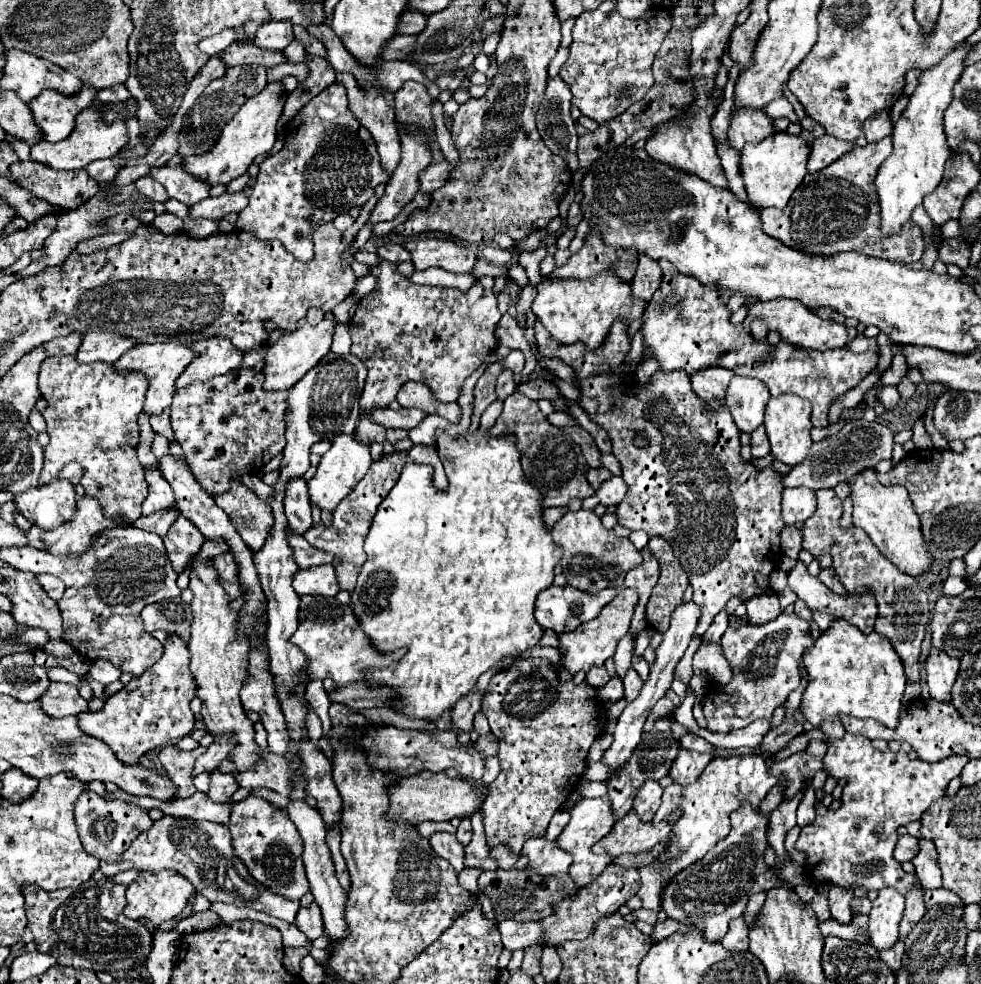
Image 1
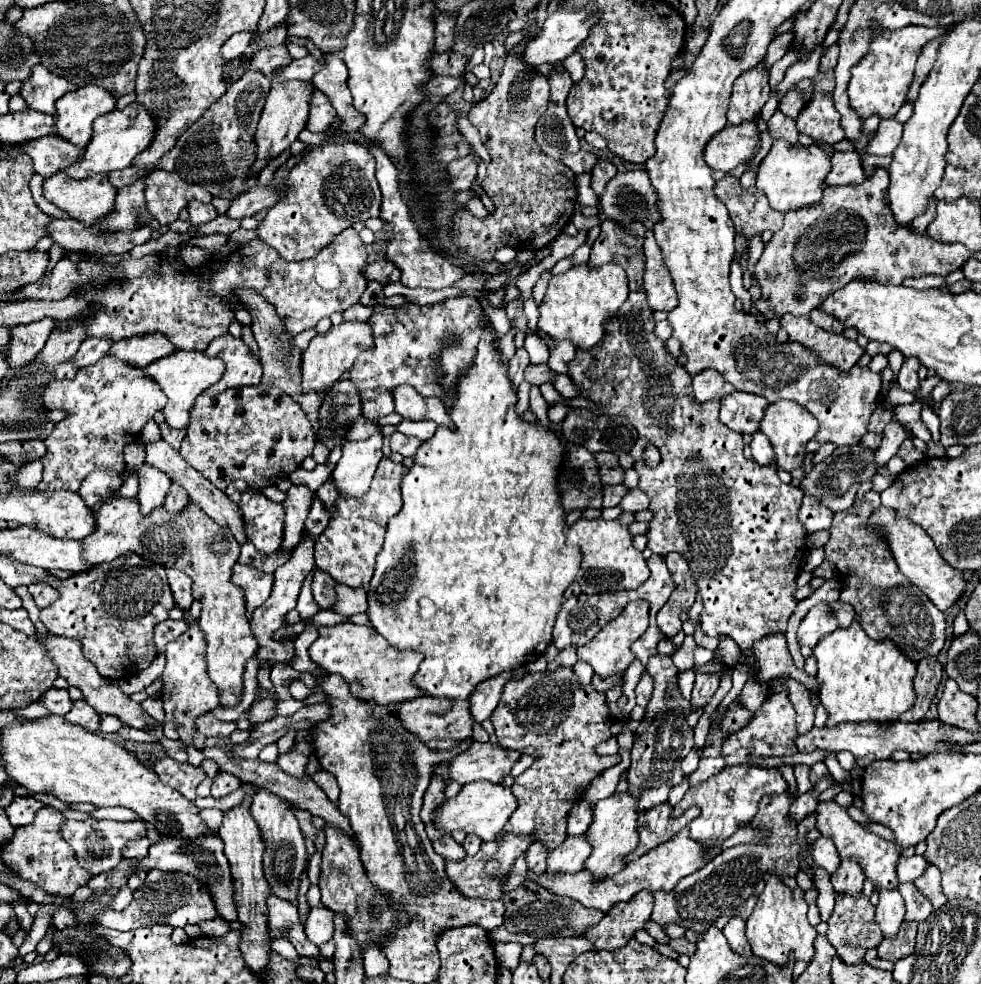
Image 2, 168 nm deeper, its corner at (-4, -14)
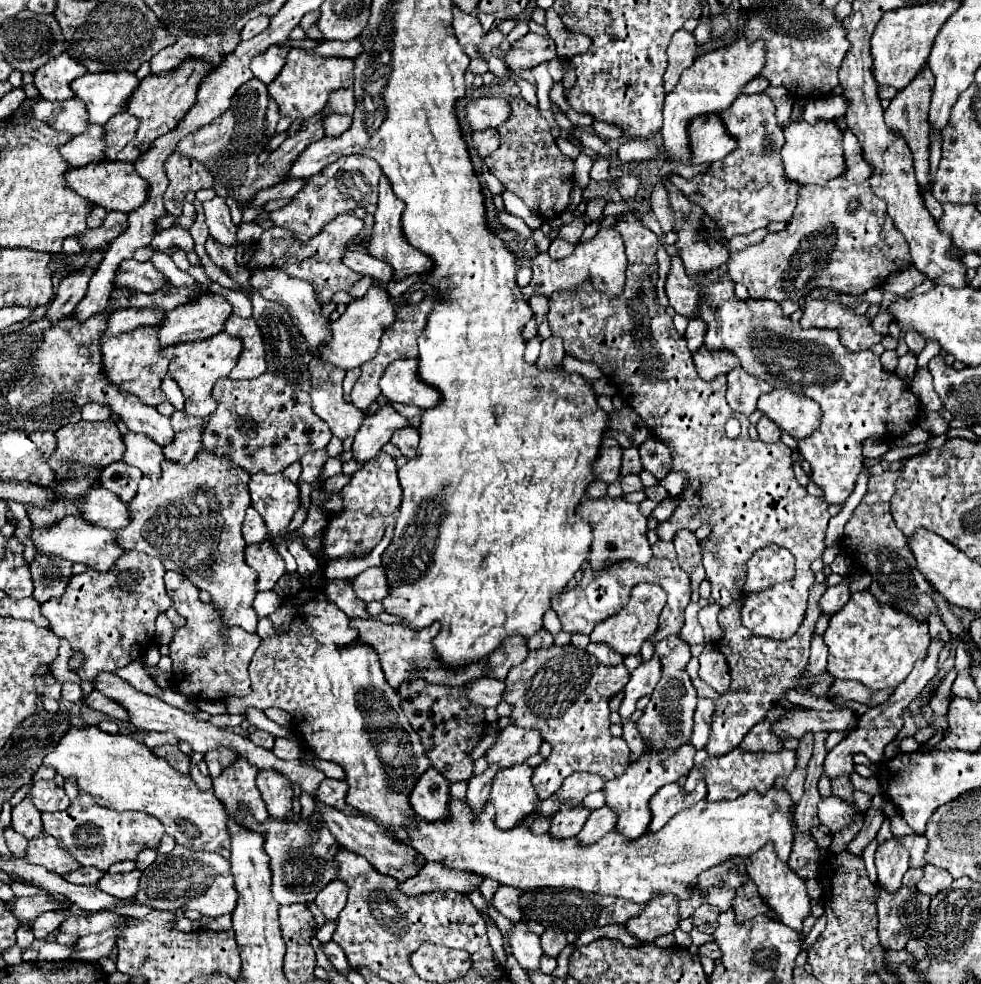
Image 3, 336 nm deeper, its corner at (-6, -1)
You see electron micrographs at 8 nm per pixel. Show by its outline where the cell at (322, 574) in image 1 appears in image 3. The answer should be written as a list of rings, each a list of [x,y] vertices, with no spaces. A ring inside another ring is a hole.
[[[371,567],[359,573],[353,579],[353,589],[355,589],[355,595],[359,595],[359,599],[363,599],[365,603],[381,601],[389,591],[383,567]]]

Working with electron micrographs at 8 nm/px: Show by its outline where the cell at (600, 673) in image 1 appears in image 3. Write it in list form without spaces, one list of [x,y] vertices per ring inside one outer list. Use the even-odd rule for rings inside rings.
[[[589,643],[587,651],[589,651],[591,655],[595,655],[595,657],[599,659],[599,663],[603,663],[603,665],[607,665],[607,667],[611,667],[611,665],[615,665],[615,663],[623,663],[623,655],[615,653],[615,651],[609,649],[607,645],[595,645],[595,643]]]

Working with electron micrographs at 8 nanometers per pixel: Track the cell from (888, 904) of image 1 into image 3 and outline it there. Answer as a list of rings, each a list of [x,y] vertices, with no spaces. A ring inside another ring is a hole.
[[[889,839],[881,847],[877,847],[875,865],[879,873],[879,885],[885,891],[895,893],[901,889],[901,879],[909,869],[909,855],[895,839]]]

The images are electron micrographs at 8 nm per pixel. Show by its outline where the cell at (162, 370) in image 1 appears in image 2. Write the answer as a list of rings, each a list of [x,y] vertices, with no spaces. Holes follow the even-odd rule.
[[[179,350],[173,356],[165,356],[153,364],[149,364],[149,368],[145,372],[151,380],[155,380],[161,386],[161,390],[167,396],[167,406],[163,410],[167,424],[171,428],[185,430],[189,426],[189,416],[191,416],[191,408],[195,404],[195,398],[221,380],[221,376],[225,372],[225,364],[219,358],[209,358],[205,352]]]

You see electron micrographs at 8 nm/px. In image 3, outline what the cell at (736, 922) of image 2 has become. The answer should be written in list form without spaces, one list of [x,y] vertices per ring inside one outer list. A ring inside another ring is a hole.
[[[747,881],[747,883],[735,893],[733,911],[735,911],[735,921],[737,921],[737,923],[745,923],[745,921],[753,919],[753,917],[759,915],[759,913],[769,915],[769,917],[775,919],[775,915],[771,915],[771,911],[767,909],[767,905],[761,901],[755,883],[751,883],[751,881]]]

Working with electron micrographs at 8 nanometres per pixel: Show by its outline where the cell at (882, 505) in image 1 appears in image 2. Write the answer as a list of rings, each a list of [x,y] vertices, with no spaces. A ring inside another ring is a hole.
[[[879,508],[877,512],[873,512],[873,516],[869,518],[871,528],[881,528],[887,544],[895,556],[895,562],[899,566],[899,570],[913,580],[913,584],[923,590],[923,594],[939,608],[939,610],[947,610],[951,608],[963,594],[965,594],[965,576],[961,570],[951,568],[949,564],[945,564],[945,560],[941,558],[941,554],[937,552],[933,540],[923,532],[921,526],[913,524],[911,520],[897,520],[897,516],[893,516],[893,512],[889,512],[889,508]]]

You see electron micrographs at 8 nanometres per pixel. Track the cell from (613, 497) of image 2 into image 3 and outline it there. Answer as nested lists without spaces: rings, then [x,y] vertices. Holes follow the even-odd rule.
[[[627,475],[627,477],[621,477],[619,481],[621,481],[621,487],[623,487],[623,493],[631,493],[631,491],[641,491],[643,489],[639,475]]]

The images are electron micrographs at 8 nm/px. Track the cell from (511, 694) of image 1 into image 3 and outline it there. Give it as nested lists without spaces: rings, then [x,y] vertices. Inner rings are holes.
[[[551,645],[549,649],[539,649],[531,651],[527,659],[513,667],[505,679],[505,691],[503,691],[503,701],[513,705],[511,709],[511,723],[517,727],[527,727],[527,729],[537,729],[541,737],[551,745],[551,755],[533,769],[533,787],[537,791],[539,799],[547,799],[551,793],[555,793],[563,779],[569,777],[571,773],[577,771],[587,771],[587,773],[597,773],[603,775],[605,779],[615,779],[623,775],[623,771],[629,765],[629,747],[623,737],[615,739],[609,733],[609,699],[621,691],[629,681],[629,673],[623,665],[615,667],[603,667],[597,663],[595,657],[591,657],[587,651],[581,651],[573,645],[567,647],[557,647]]]

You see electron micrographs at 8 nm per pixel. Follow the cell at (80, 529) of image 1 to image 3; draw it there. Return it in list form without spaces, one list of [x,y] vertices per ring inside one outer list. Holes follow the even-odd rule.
[[[199,451],[197,457],[187,467],[165,461],[163,477],[159,483],[153,485],[147,477],[139,481],[135,497],[127,503],[127,509],[131,513],[131,523],[127,527],[121,527],[121,531],[117,531],[115,535],[119,535],[119,545],[123,549],[135,549],[147,555],[155,555],[163,561],[165,569],[183,573],[197,589],[207,591],[211,595],[213,607],[221,615],[221,625],[225,629],[243,627],[247,633],[255,633],[259,623],[259,617],[253,609],[253,599],[257,593],[255,591],[257,573],[243,559],[243,549],[247,543],[241,535],[245,509],[251,505],[247,483],[249,483],[247,471],[207,451]]]

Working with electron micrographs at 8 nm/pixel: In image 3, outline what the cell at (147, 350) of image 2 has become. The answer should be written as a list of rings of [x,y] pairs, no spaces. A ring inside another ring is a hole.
[[[205,295],[195,303],[179,305],[165,313],[163,323],[157,325],[157,339],[161,347],[183,341],[199,341],[223,331],[231,305],[221,295]]]

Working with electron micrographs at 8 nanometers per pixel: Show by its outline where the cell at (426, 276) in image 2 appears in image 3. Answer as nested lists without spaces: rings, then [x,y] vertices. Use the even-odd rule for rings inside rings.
[[[381,175],[379,201],[377,201],[377,211],[375,211],[375,227],[373,227],[373,237],[369,239],[367,245],[369,245],[369,255],[383,259],[385,263],[389,263],[395,269],[397,281],[401,281],[413,273],[431,271],[431,259],[427,259],[427,255],[419,253],[419,249],[411,247],[411,243],[407,243],[407,237],[403,235],[403,227],[401,227],[403,211],[405,211],[405,203],[391,191],[389,179],[385,179],[385,175]]]

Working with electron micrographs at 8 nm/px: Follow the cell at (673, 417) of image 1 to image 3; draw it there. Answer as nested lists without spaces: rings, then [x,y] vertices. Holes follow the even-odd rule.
[[[619,213],[615,217],[613,229],[617,229],[625,241],[627,249],[627,283],[621,295],[607,299],[601,293],[595,293],[591,285],[581,285],[575,291],[555,291],[549,299],[549,313],[547,321],[553,331],[553,335],[565,339],[565,351],[581,361],[595,363],[621,391],[621,395],[627,399],[635,411],[639,411],[639,417],[643,423],[647,423],[647,429],[651,431],[651,437],[659,439],[671,453],[671,473],[685,473],[687,475],[687,487],[677,497],[675,513],[657,525],[657,537],[659,541],[671,541],[673,531],[689,529],[697,531],[701,525],[711,525],[711,535],[703,541],[699,541],[701,555],[703,555],[703,567],[707,571],[707,579],[711,581],[711,597],[719,607],[729,607],[731,603],[741,603],[741,621],[749,627],[753,635],[763,635],[769,639],[791,639],[799,625],[803,623],[805,609],[807,609],[807,597],[809,587],[815,583],[815,575],[809,569],[809,565],[821,557],[825,549],[825,529],[829,523],[827,503],[823,503],[819,497],[813,497],[807,493],[803,485],[797,483],[793,469],[791,469],[791,449],[777,443],[761,443],[759,439],[753,441],[747,433],[749,421],[743,415],[737,415],[741,421],[741,435],[735,439],[729,439],[725,435],[725,421],[735,417],[731,407],[725,401],[725,387],[727,381],[723,375],[713,379],[711,383],[703,381],[693,365],[693,357],[687,349],[687,343],[681,335],[677,335],[673,327],[673,319],[665,313],[665,309],[657,303],[655,295],[655,283],[657,283],[657,235],[649,231],[641,219],[631,213]],[[775,543],[779,547],[785,547],[795,557],[795,577],[789,579],[789,583],[773,583],[767,587],[767,591],[757,593],[745,593],[745,577],[747,577],[747,561],[751,555],[769,545]]]

